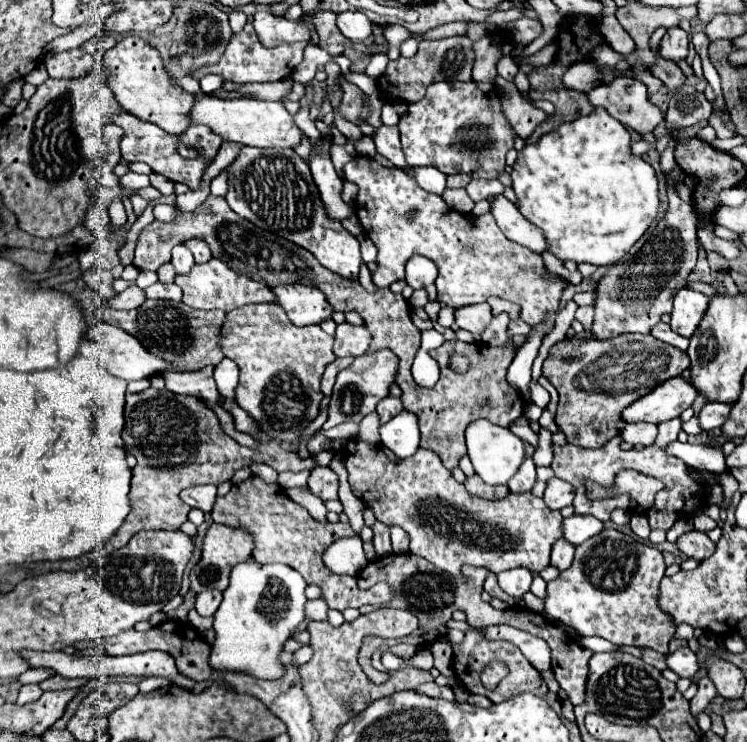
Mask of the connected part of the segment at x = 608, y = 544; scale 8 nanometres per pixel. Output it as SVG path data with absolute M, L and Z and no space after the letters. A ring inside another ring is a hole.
M604 528L600 534L578 544L572 566L548 582L544 612L554 622L566 624L582 636L600 636L618 646L652 648L666 654L676 628L656 606L656 592L664 570L664 556L656 546L638 542L614 528Z

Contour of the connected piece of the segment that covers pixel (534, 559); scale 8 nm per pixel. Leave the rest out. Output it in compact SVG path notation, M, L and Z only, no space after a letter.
M352 438L346 442L342 458L354 496L360 498L382 524L400 526L402 530L406 530L406 534L410 536L410 552L426 558L444 572L458 574L462 564L486 568L494 574L518 566L528 568L530 572L542 572L550 564L552 544L562 536L560 524L563 517L558 510L550 510L542 498L536 498L530 492L508 494L506 498L494 502L470 496L464 484L456 482L452 474L444 468L442 460L432 450L424 448L418 448L416 456L394 464L382 452L380 444L368 444L360 438Z

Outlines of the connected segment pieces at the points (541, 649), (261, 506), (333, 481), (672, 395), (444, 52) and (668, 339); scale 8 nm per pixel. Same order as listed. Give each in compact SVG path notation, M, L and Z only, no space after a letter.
M490 626L490 628L484 628L482 632L486 632L488 638L504 638L504 640L510 640L512 644L516 644L520 648L520 652L528 660L532 660L532 664L538 672L550 670L550 648L542 638L516 630L516 628L510 628L510 626Z
M258 476L246 478L240 484L234 484L226 496L216 498L216 504L212 508L212 520L224 526L250 530L254 534L254 552L252 552L254 562L258 564L280 562L280 564L296 568L300 574L304 574L304 580L308 580L308 584L316 584L322 588L322 598L334 610L344 612L346 608L360 608L364 604L388 606L390 600L394 598L394 590L386 582L378 582L376 586L372 586L372 590L362 592L356 586L356 578L332 574L322 562L324 550L338 538L354 536L356 532L350 528L350 524L316 522L308 514L308 510L296 504L294 500L290 500L284 494L284 488L280 488L278 484L268 484L260 480Z
M314 468L308 478L308 488L322 500L338 500L338 476L332 468Z
M678 376L676 380L666 380L646 396L626 406L622 410L622 420L662 424L666 420L678 418L688 406L692 406L696 396L698 392L692 388L692 384Z
M450 36L444 40L422 40L418 52L412 58L398 58L394 62L388 62L386 72L376 80L380 98L384 104L394 102L418 102L422 100L426 88L434 82L442 80L462 80L468 82L472 78L472 66L474 66L474 50L472 40L468 36Z
M660 322L660 324L652 330L652 336L656 336L658 340L662 340L662 342L666 342L666 344L672 344L672 346L676 346L676 348L680 348L680 350L686 350L688 344L690 344L686 338L678 336L676 332L672 332L672 328L670 328L668 324L664 324L664 322Z

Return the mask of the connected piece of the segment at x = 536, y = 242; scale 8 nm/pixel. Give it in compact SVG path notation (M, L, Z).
M496 196L492 202L492 214L506 238L530 248L536 254L548 250L546 236L534 224L530 224L506 196Z

